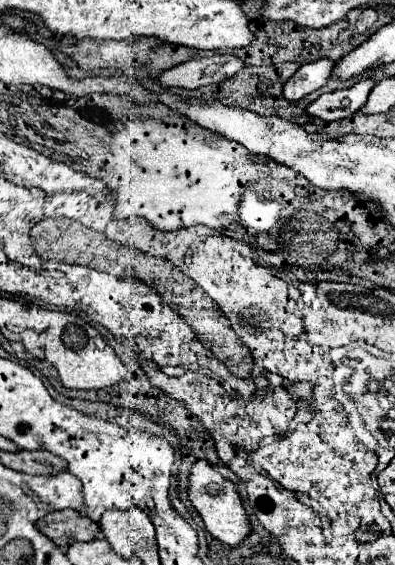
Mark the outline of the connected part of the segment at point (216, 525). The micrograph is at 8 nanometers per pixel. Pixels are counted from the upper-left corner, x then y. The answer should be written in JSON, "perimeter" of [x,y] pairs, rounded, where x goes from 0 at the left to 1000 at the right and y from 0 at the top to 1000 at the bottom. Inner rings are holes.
{"perimeter":[[[519,812],[494,816],[494,823],[478,834],[478,858],[473,858],[473,880],[484,894],[509,912],[519,936],[559,961],[575,961],[585,968],[605,965],[630,947],[630,922],[620,912],[620,897],[610,890],[610,880],[600,873],[600,862],[559,844]]]}

